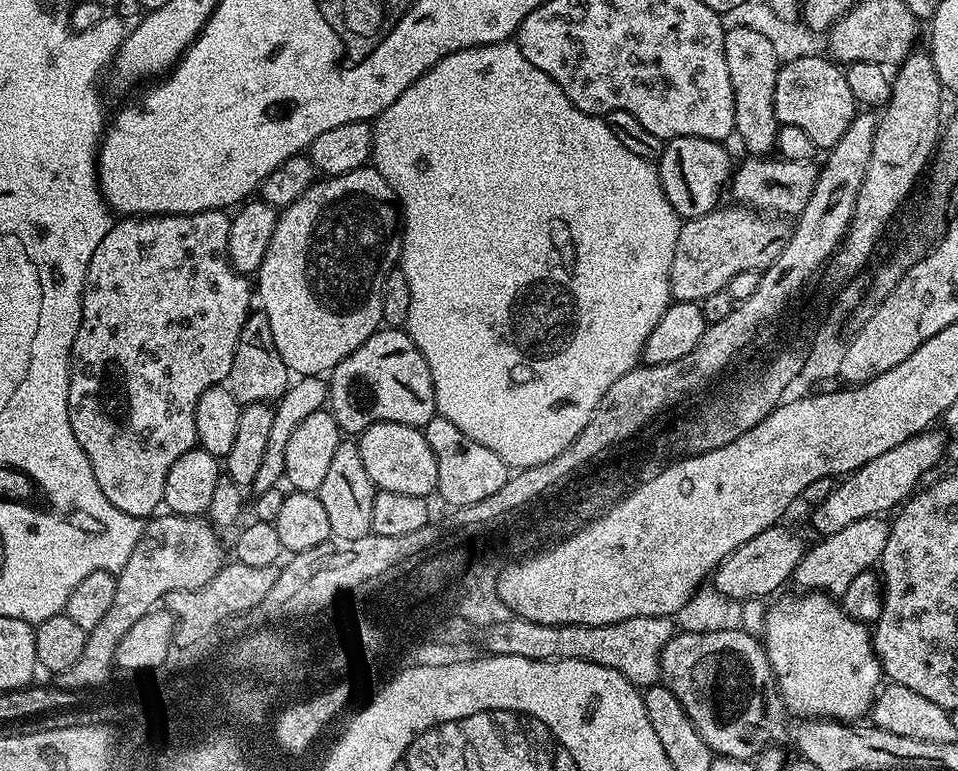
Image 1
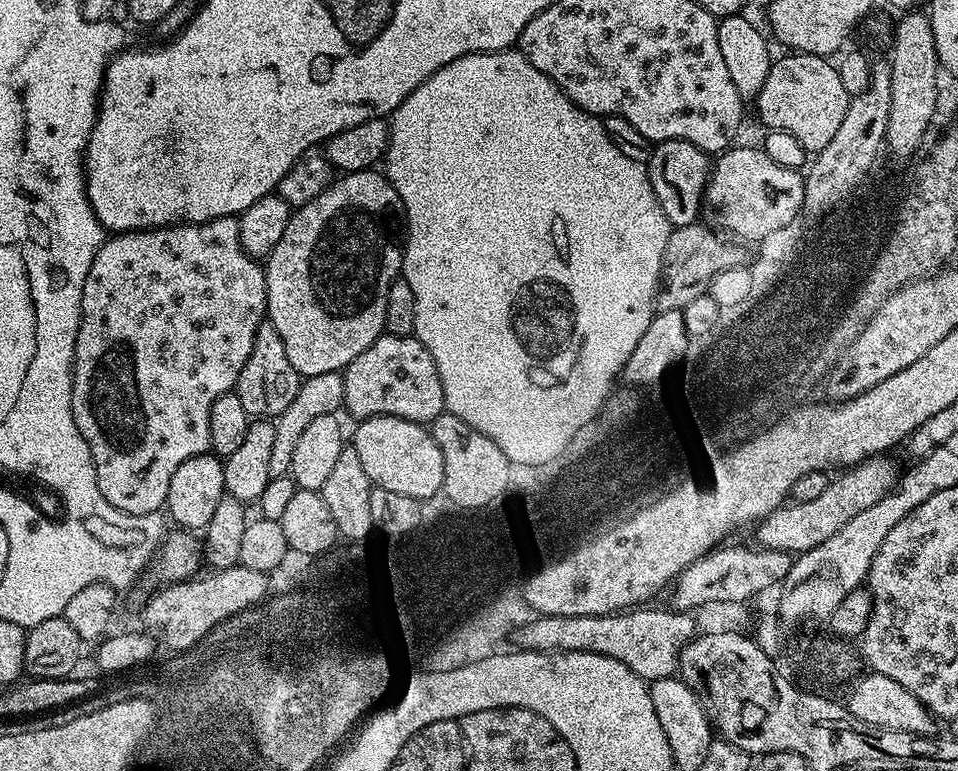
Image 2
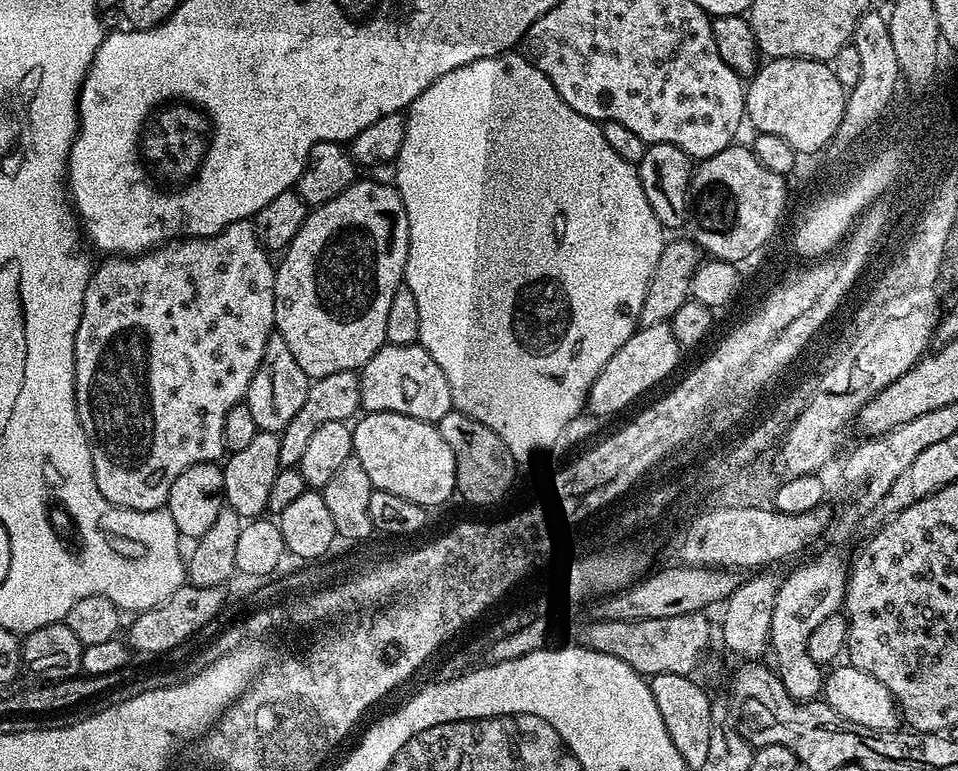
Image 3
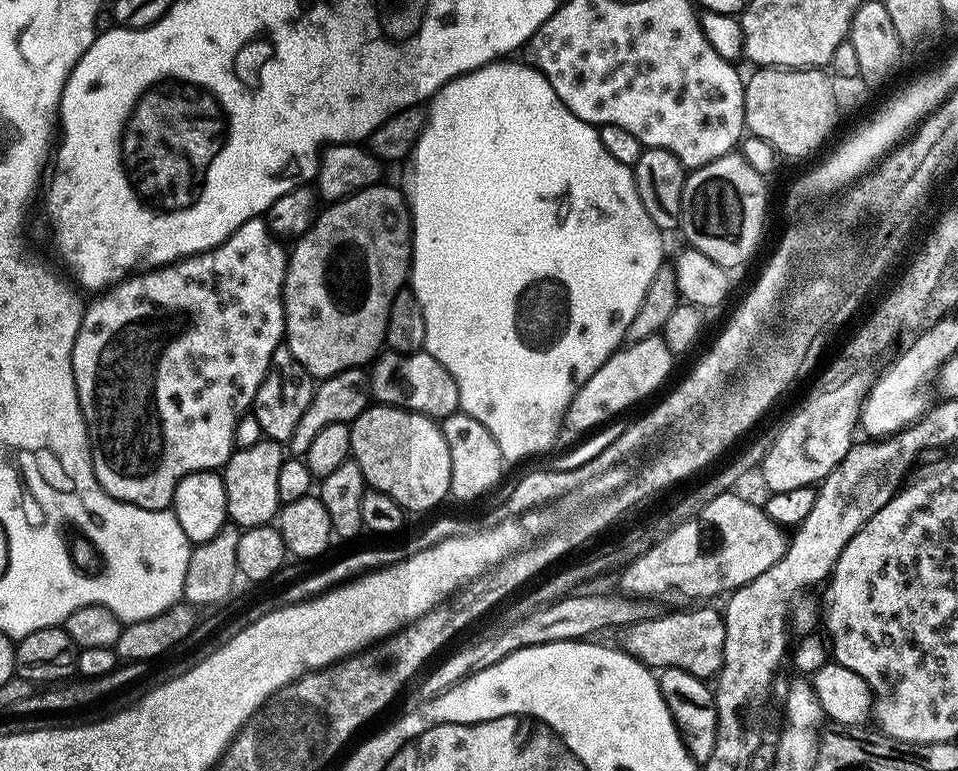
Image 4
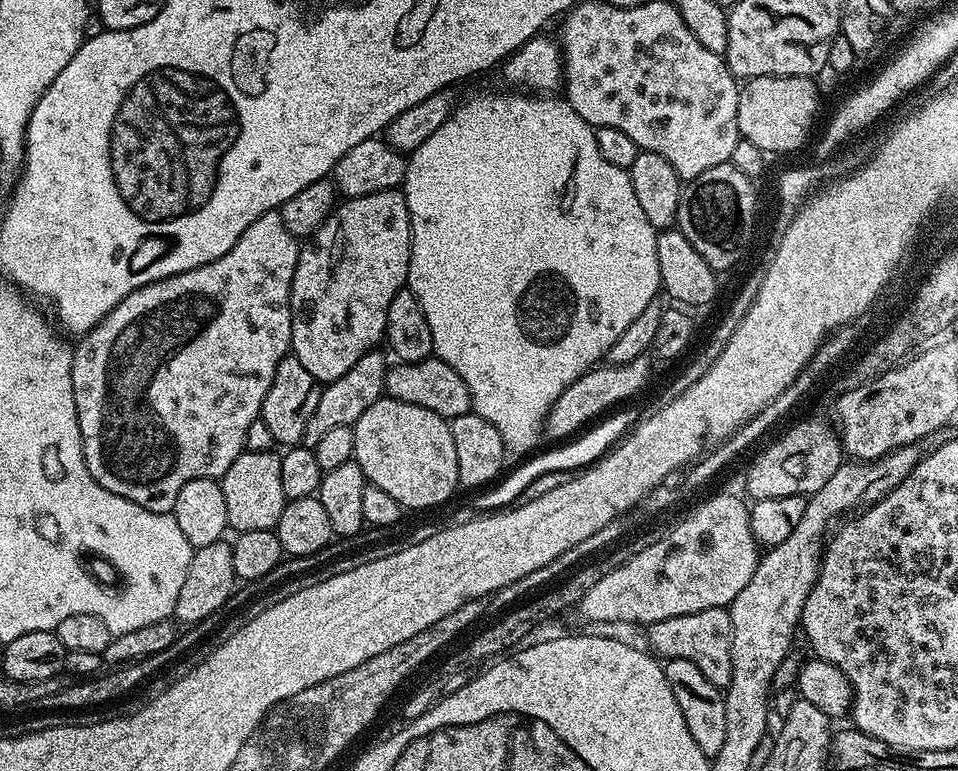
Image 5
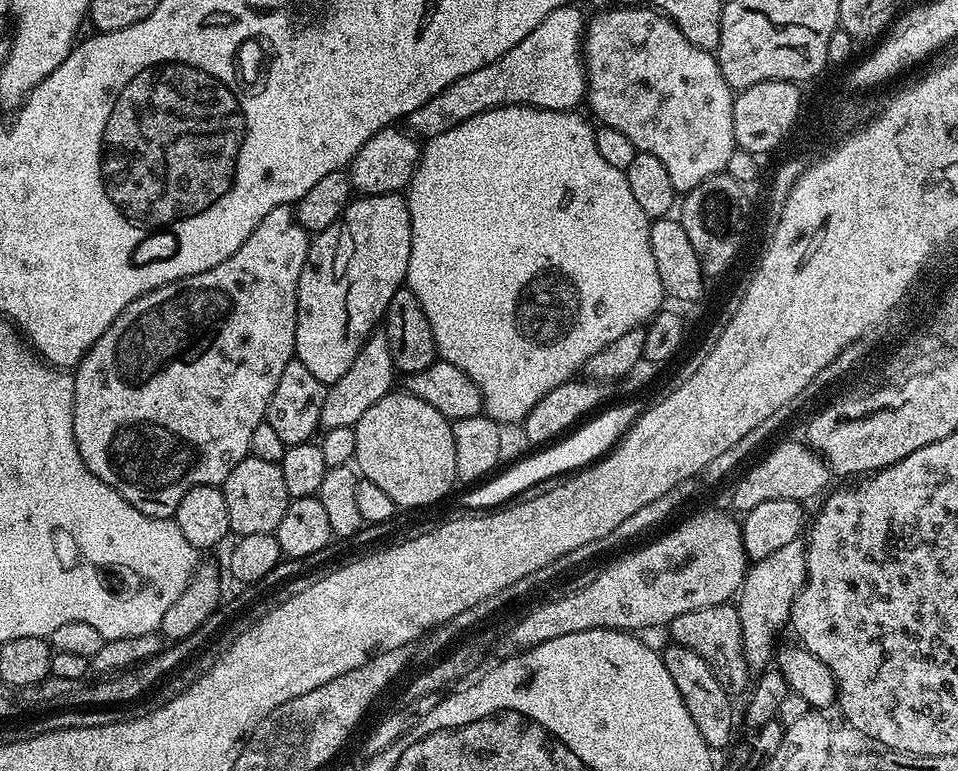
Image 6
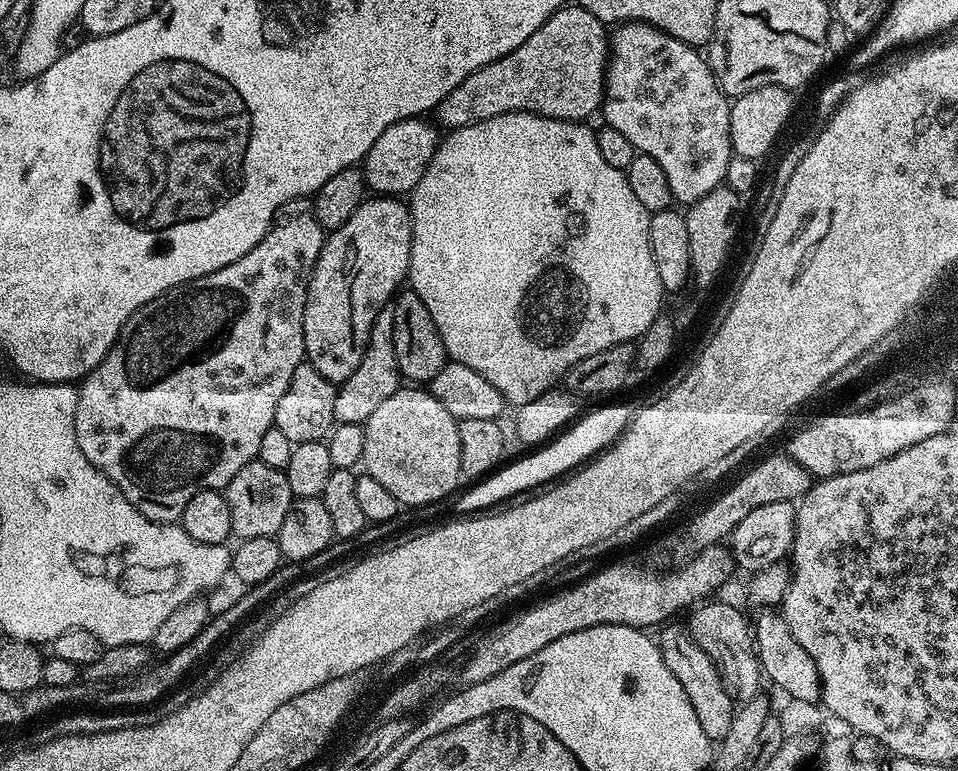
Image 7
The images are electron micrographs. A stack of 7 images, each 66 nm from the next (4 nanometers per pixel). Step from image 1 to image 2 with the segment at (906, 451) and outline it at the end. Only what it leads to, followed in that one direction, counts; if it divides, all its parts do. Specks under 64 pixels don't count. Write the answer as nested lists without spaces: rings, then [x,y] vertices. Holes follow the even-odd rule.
[[[881,454],[872,457],[871,460],[863,460],[861,464],[853,464],[851,468],[841,471],[837,478],[829,479],[826,490],[822,495],[814,498],[811,502],[785,503],[775,508],[769,516],[759,521],[755,529],[756,536],[761,545],[765,548],[773,548],[779,552],[799,554],[806,550],[814,550],[814,546],[822,546],[826,538],[834,538],[850,518],[862,514],[862,510],[870,510],[886,494],[892,491],[892,487],[898,479],[898,468],[888,461],[887,455]]]

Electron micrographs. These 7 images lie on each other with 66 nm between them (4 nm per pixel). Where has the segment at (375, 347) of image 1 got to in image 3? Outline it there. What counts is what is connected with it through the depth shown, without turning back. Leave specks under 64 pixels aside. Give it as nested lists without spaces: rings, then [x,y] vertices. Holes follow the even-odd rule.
[[[419,342],[406,346],[385,343],[374,354],[374,358],[370,358],[370,362],[359,369],[358,375],[360,407],[365,413],[393,412],[435,422],[453,411],[450,382],[446,382],[446,374],[442,374],[438,362],[430,358]]]

